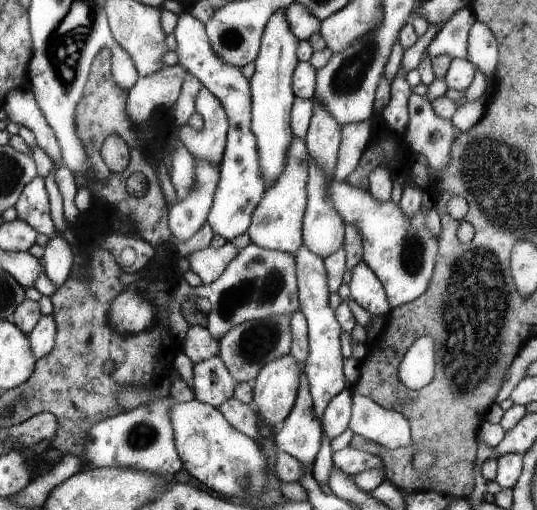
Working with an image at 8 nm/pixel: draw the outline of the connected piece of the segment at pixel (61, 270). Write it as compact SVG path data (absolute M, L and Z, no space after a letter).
M55 234L47 244L43 252L43 268L45 276L59 288L71 274L71 264L73 264L73 250L67 244L65 238Z

